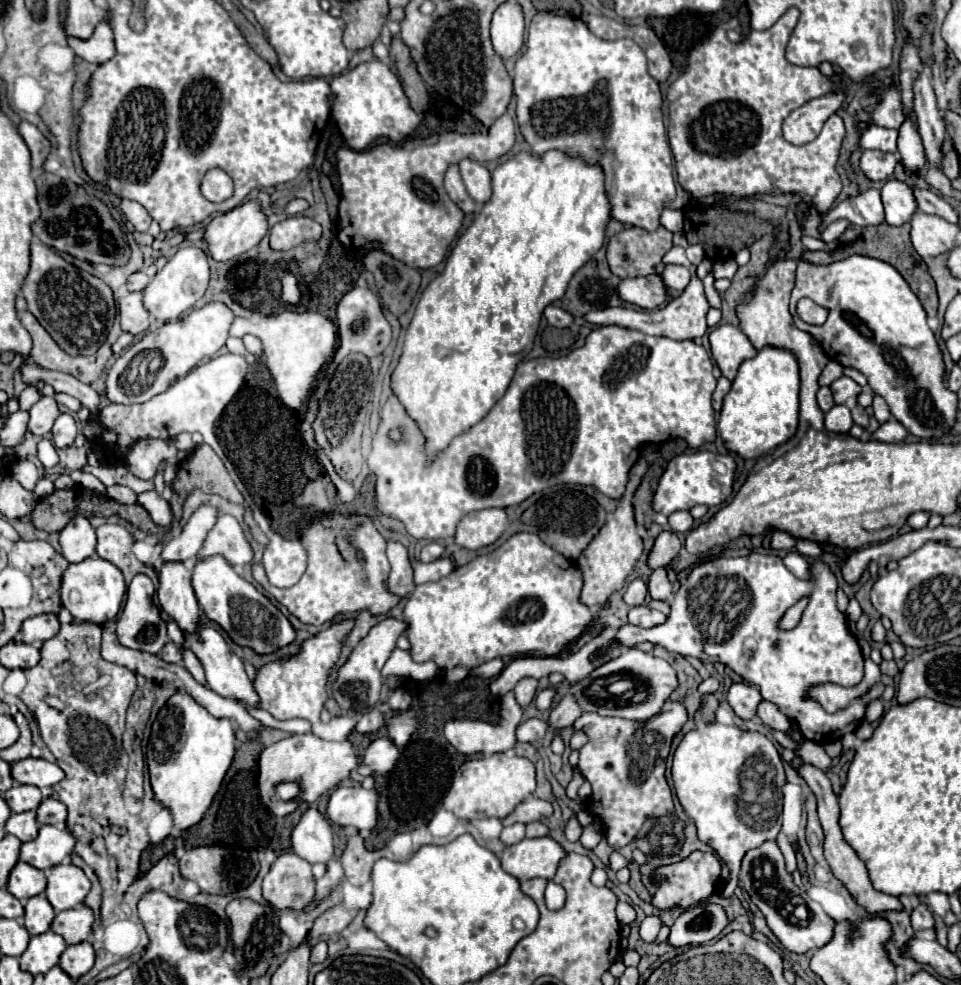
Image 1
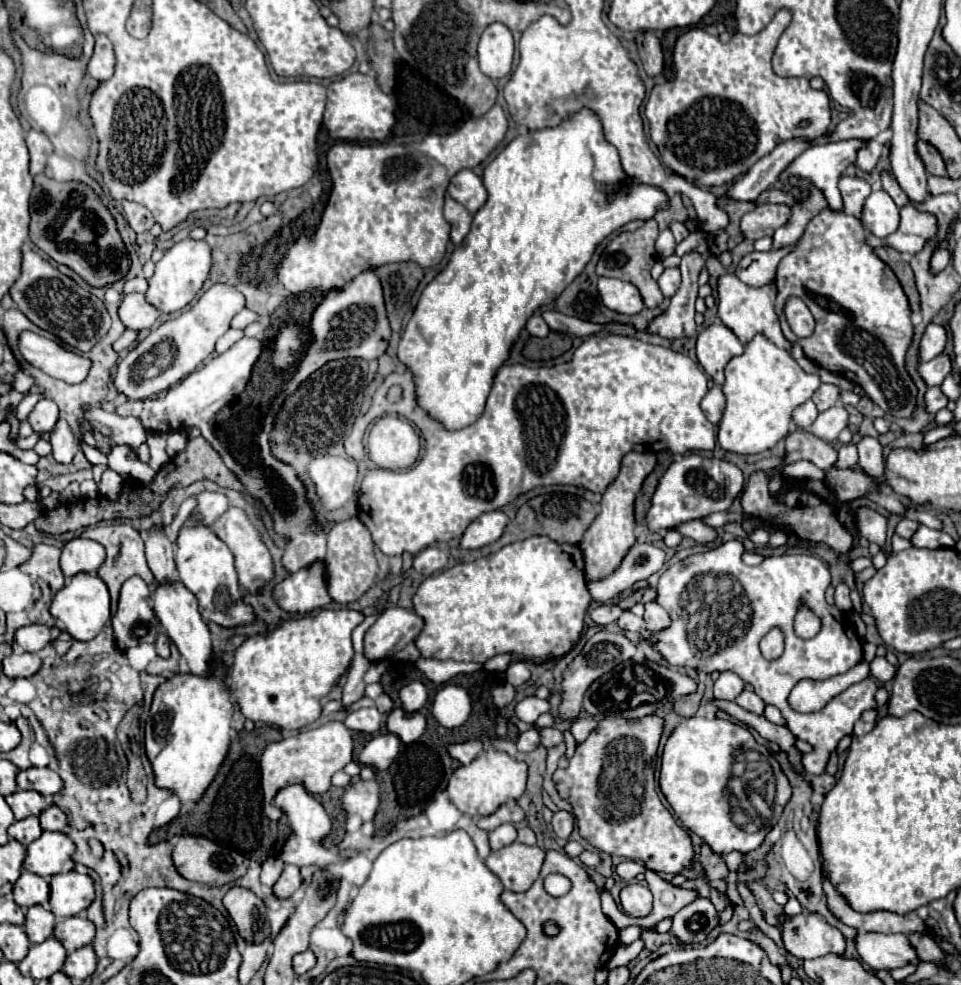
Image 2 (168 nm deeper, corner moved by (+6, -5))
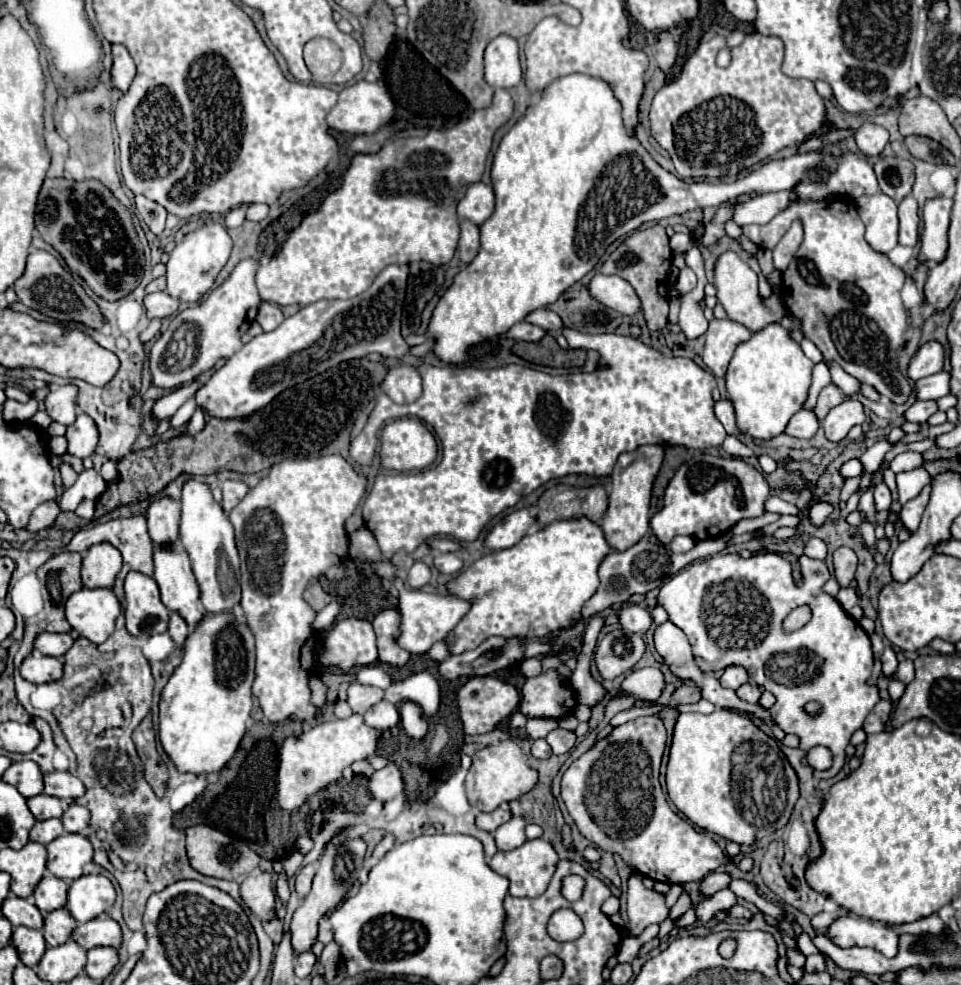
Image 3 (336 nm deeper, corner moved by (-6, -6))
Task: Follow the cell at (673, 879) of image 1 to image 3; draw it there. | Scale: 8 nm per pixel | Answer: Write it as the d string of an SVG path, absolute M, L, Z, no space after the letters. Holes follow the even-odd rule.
M636 874L628 878L628 918L632 936L638 936L650 924L660 924L668 918L668 912L662 894L644 888L642 878Z

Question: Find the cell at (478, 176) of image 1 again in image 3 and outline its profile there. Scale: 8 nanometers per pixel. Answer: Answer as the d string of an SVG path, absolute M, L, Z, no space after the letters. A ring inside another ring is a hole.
M476 182L468 188L466 196L458 202L458 216L474 224L486 222L494 212L494 190L482 182Z

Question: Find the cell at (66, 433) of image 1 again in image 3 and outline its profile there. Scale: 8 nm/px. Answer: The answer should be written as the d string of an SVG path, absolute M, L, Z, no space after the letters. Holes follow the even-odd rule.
M80 414L76 422L68 428L66 438L68 438L68 454L78 456L78 458L92 456L98 444L96 422L88 414Z

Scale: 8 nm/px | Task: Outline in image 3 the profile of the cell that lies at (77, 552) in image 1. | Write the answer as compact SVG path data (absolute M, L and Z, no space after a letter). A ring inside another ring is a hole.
M108 542L96 544L82 560L82 582L86 588L112 588L120 568L120 552Z

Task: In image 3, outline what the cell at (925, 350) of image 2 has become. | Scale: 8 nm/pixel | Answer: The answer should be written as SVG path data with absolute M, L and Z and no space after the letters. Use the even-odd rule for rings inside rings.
M932 340L932 342L926 342L924 346L920 346L918 356L914 356L908 364L906 376L908 376L908 380L916 382L920 378L926 378L930 374L940 372L942 364L944 364L944 350L938 342Z

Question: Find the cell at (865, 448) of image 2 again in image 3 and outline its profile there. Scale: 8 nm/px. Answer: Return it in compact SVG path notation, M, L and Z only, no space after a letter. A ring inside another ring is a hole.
M882 482L874 488L874 506L876 506L876 512L882 512L882 510L888 510L892 504L892 494L888 490L888 486Z

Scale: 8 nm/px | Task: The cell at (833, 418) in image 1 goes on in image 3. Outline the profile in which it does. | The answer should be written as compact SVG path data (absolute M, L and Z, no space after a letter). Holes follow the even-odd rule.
M846 398L842 404L838 404L836 408L832 408L824 420L824 430L826 430L826 438L832 442L840 442L846 438L848 430L856 424L864 424L866 414L864 414L864 406L854 400L854 398Z

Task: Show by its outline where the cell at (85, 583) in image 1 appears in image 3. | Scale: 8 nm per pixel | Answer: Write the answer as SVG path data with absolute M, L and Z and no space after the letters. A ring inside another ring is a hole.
M108 588L74 592L66 602L66 618L70 626L90 642L106 642L114 632L114 622L122 608L118 598Z

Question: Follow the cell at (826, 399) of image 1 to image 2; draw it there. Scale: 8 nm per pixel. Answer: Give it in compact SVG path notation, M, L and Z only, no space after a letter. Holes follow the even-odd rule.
M808 399L806 403L802 403L802 405L794 411L794 415L792 415L794 425L804 427L804 429L810 429L810 425L814 423L816 417L818 417L818 409L816 409L816 405L814 405L812 399Z

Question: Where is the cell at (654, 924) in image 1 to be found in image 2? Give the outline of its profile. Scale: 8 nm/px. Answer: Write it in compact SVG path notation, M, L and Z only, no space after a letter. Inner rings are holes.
M650 869L646 871L646 881L650 885L652 895L654 895L654 909L650 915L636 919L636 925L644 927L644 929L654 929L662 919L674 917L682 907L686 907L688 903L692 903L696 899L694 891L674 887Z

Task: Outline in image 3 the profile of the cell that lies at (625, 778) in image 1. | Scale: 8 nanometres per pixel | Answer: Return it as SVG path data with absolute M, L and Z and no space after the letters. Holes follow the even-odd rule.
M642 716L616 726L606 738L584 752L562 776L562 800L580 834L604 852L616 852L642 876L666 884L702 880L726 862L712 836L700 834L676 816L658 782L666 730L658 716Z

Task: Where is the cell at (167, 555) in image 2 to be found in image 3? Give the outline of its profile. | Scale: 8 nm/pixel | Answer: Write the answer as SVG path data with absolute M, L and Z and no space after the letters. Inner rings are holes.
M168 496L158 498L150 502L146 518L148 518L148 532L154 544L174 544L178 540L180 502Z

